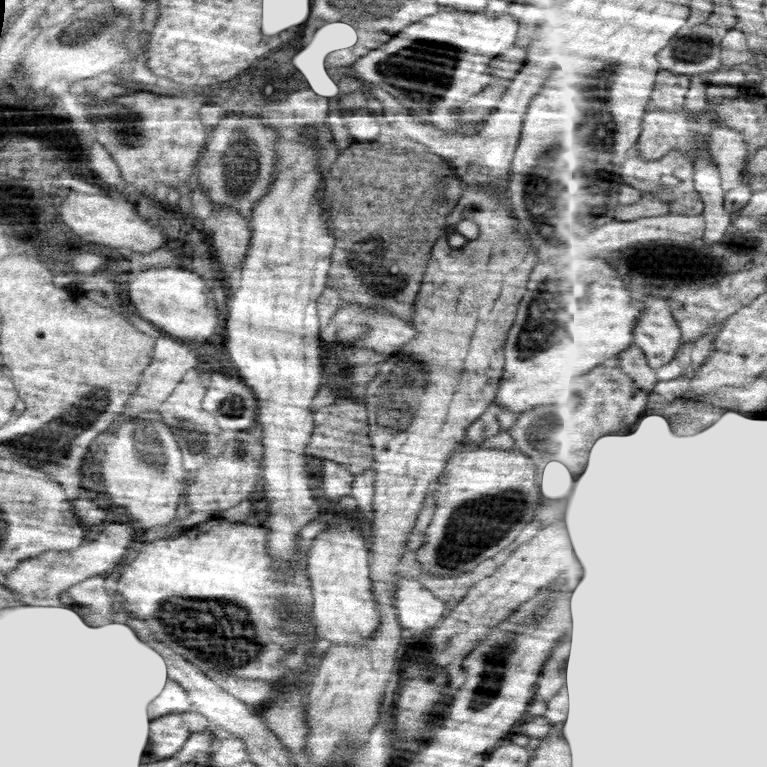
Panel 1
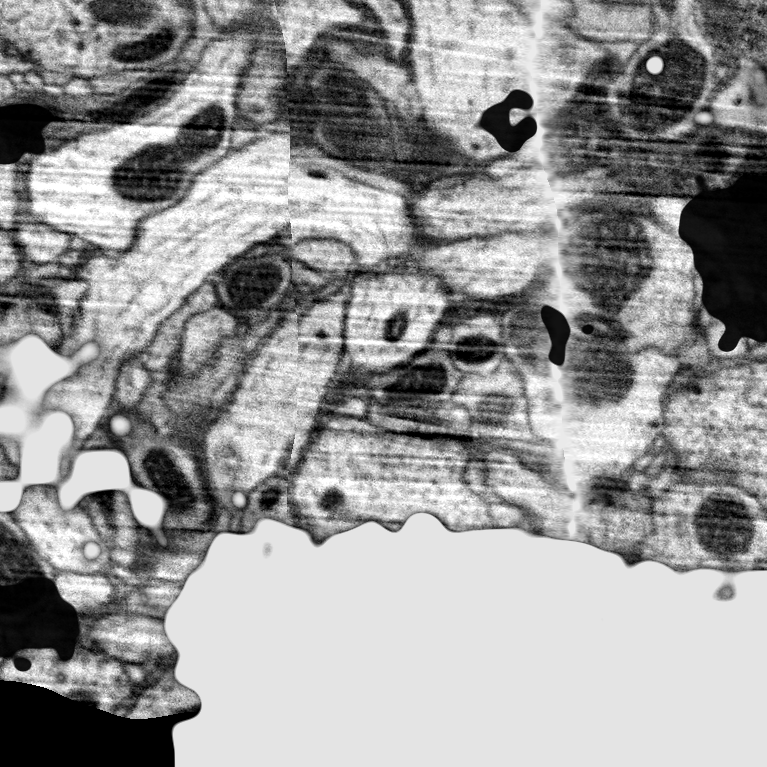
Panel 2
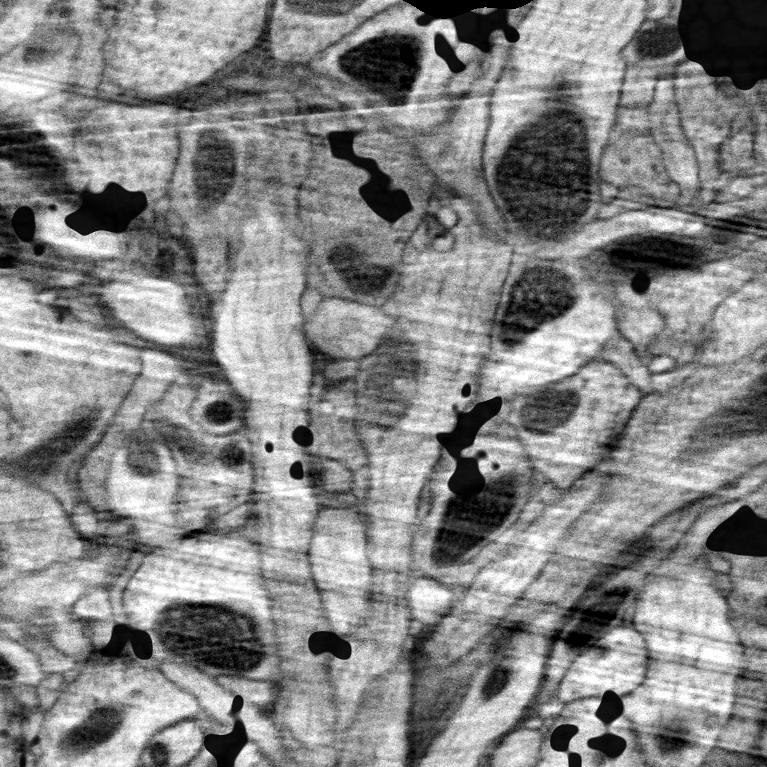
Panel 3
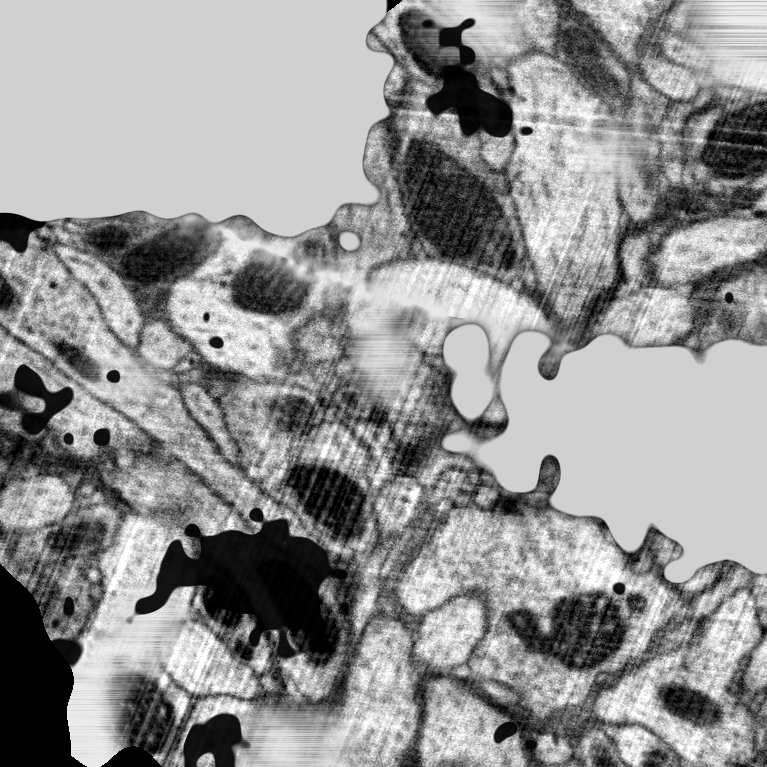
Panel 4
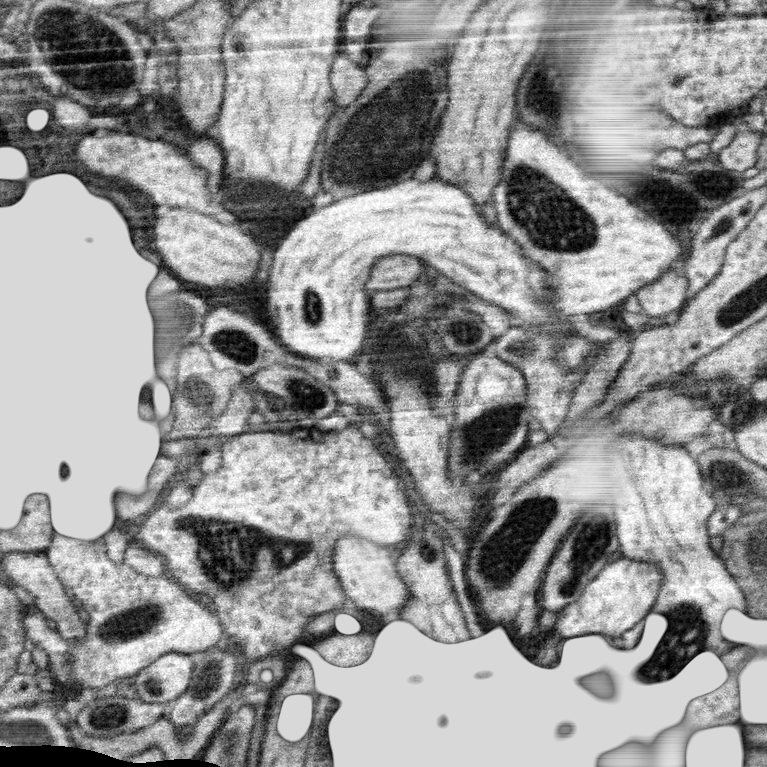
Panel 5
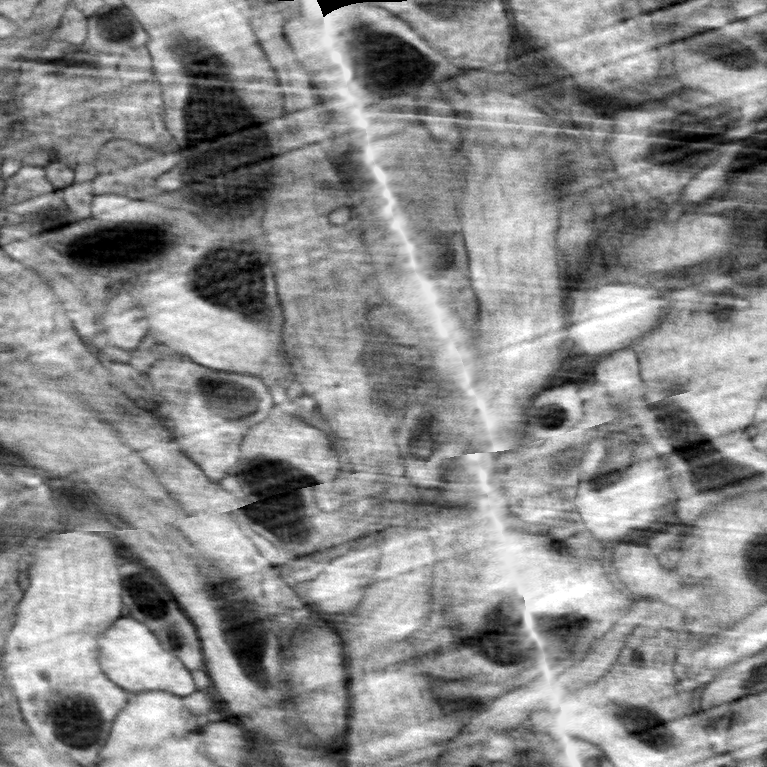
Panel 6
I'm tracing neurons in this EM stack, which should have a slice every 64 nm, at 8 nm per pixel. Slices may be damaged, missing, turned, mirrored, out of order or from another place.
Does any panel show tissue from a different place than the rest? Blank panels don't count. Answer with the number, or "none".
none

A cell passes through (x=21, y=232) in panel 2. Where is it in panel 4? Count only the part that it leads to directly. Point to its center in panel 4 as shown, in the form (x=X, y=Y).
(x=159, y=347)

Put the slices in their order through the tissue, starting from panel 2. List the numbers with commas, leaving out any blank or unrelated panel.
2, 5, 4, 6, 1, 3

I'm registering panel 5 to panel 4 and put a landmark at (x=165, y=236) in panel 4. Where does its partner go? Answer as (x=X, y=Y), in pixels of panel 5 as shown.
(x=660, y=180)

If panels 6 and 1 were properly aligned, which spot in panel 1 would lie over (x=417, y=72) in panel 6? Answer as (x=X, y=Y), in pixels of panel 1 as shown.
(x=396, y=73)

